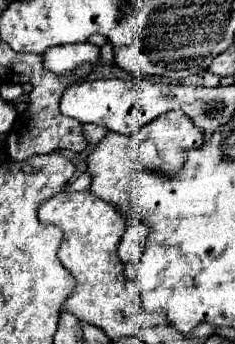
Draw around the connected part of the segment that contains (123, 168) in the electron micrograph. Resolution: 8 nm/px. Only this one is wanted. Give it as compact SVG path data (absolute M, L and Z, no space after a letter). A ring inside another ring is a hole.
M169 111L153 119L145 127L141 127L141 131L129 137L109 131L87 155L87 173L91 175L89 191L107 203L113 203L125 215L131 209L127 185L133 179L133 175L137 175L143 169L173 173L185 161L183 151L199 147L201 143L203 143L203 133L197 127L193 127L193 123L187 119L183 111Z

